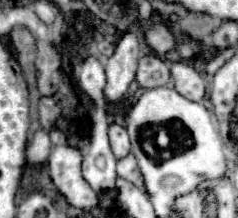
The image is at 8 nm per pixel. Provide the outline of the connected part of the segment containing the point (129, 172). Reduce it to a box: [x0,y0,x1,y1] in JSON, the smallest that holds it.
[117,153,145,191]

